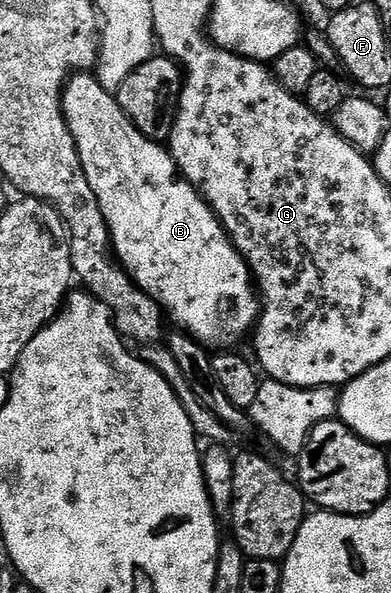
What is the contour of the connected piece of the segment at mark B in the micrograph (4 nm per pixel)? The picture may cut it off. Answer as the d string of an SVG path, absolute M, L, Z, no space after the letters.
M81 72L73 74L67 79L66 85L62 90L62 109L64 112L64 123L68 126L68 130L72 133L72 139L76 145L76 151L80 157L82 168L86 172L86 180L90 184L90 188L94 192L94 196L98 200L98 208L102 212L102 216L108 225L108 236L110 239L111 249L114 251L114 258L122 267L124 273L129 274L139 290L146 292L157 302L169 319L172 318L177 322L179 329L187 334L194 342L199 342L205 348L211 348L216 352L224 352L229 348L236 348L240 341L249 337L250 331L256 323L258 317L258 304L254 291L254 280L250 275L247 265L243 258L236 253L235 247L231 244L231 239L225 233L220 221L207 203L200 197L195 189L184 178L181 178L180 171L176 169L176 165L172 160L171 154L159 141L153 140L145 136L142 132L138 132L132 127L130 121L122 112L122 108L116 103L115 97L109 91L101 88L99 81L91 73Z

